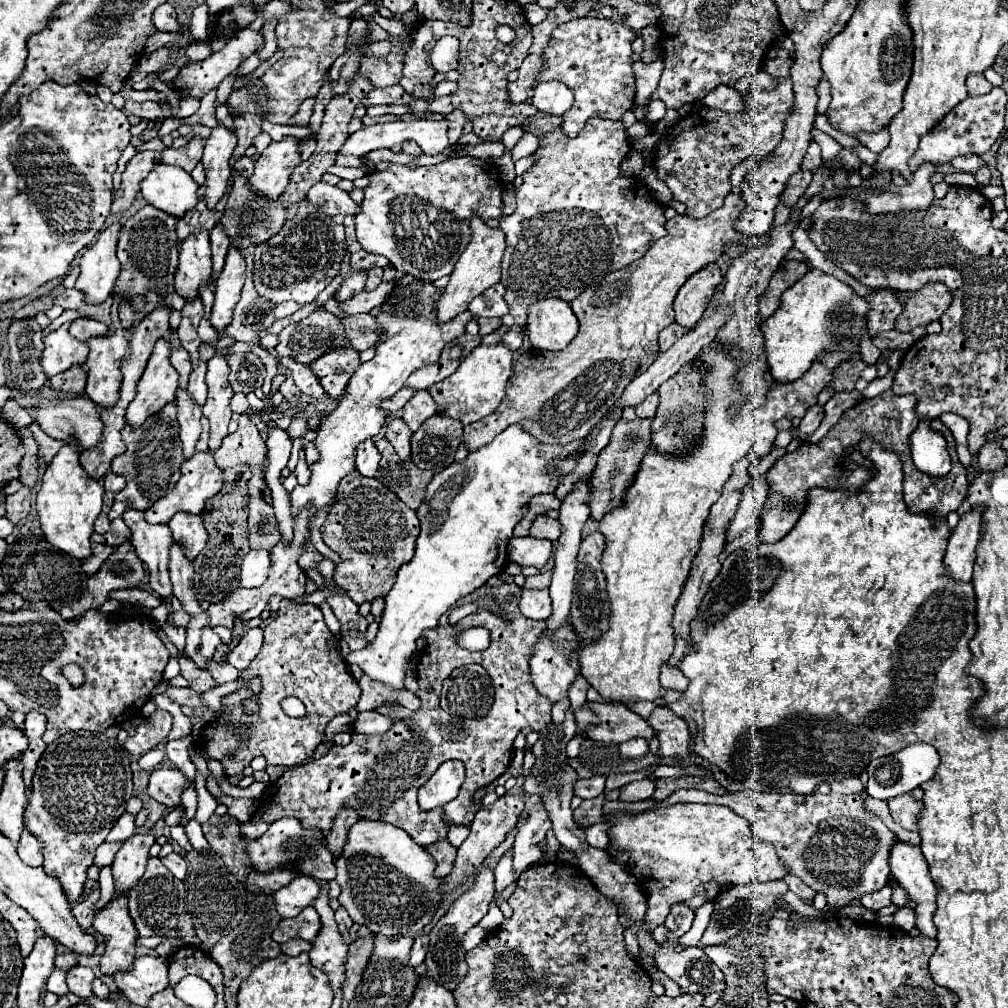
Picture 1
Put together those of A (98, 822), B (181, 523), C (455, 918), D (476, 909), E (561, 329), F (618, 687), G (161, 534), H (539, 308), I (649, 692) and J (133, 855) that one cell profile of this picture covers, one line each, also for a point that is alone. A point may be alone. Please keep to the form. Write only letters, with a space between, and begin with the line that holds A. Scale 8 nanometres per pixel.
A
B
C D
E H
F I
G
J

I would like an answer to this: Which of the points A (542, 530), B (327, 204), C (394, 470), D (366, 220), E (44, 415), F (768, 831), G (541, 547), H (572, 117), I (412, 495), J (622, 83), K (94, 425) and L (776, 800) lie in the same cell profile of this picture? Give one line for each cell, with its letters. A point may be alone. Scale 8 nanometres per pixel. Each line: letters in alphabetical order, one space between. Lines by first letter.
A
B
C I
D
E K
F L
G
H J

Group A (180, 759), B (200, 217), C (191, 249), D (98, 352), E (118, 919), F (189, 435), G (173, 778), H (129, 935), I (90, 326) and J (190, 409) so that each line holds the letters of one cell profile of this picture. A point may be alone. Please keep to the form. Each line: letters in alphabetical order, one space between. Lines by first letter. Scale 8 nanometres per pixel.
A
B
C
D
E H
F J
G
I

